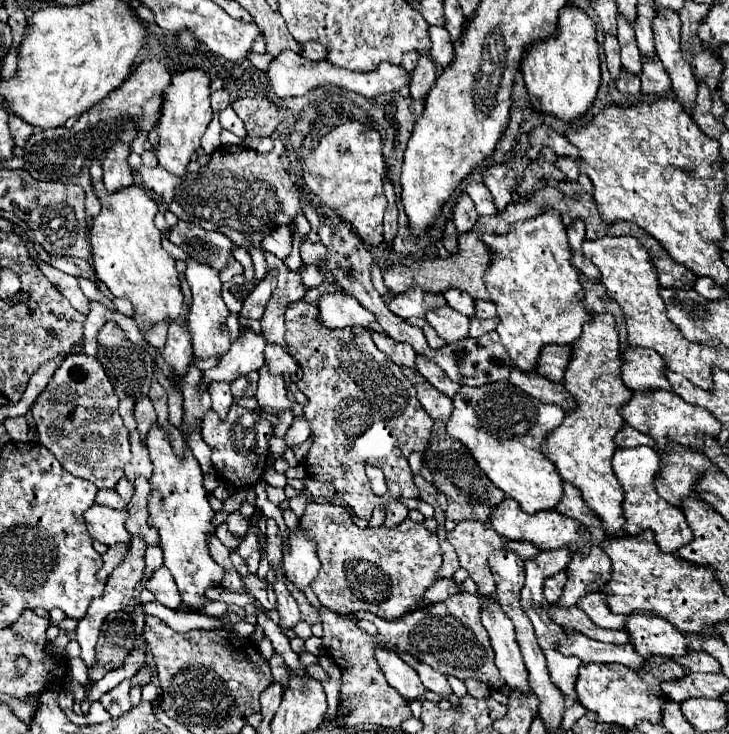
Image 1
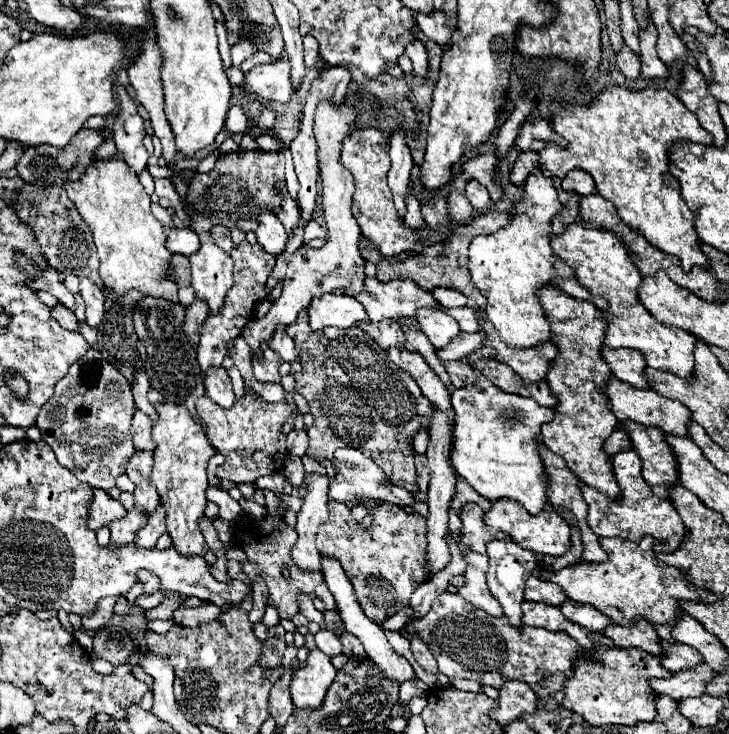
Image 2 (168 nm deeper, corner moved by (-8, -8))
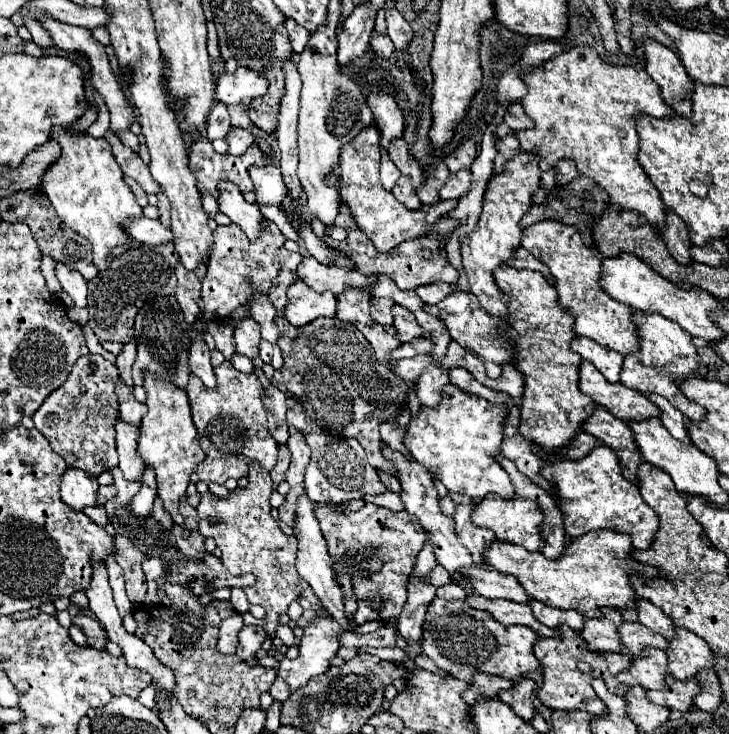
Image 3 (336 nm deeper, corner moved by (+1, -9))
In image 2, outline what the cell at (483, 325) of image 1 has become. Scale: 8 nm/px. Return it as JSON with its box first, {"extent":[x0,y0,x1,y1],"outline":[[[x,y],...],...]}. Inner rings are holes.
{"extent":[438,332,484,360],"outline":[[[472,332],[472,334],[460,334],[448,346],[438,350],[440,360],[460,360],[470,352],[482,347],[484,332]]]}

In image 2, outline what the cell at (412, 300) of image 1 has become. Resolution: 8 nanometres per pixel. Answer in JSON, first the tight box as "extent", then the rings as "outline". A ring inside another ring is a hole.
{"extent":[342,278,436,320],"outline":[[[376,278],[364,280],[364,290],[356,294],[354,290],[342,290],[348,296],[354,296],[368,312],[370,320],[386,320],[386,318],[412,318],[416,308],[434,308],[436,300],[432,292],[418,288],[412,280],[390,280],[380,282]]]}

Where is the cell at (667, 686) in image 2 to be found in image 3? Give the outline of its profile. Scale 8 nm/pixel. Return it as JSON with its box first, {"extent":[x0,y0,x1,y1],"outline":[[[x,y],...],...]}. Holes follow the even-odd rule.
{"extent":[617,651,669,689],"outline":[[[647,651],[647,657],[633,657],[633,665],[629,671],[619,673],[617,679],[629,687],[641,685],[643,689],[667,689],[669,665],[667,655],[663,651]]]}

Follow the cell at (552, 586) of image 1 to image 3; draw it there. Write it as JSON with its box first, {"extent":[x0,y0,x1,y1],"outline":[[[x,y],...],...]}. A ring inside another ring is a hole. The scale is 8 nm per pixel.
{"extent":[465,567,533,603],"outline":[[[469,567],[465,571],[465,579],[483,597],[501,597],[501,599],[509,599],[515,603],[533,601],[533,597],[521,587],[521,583],[513,575],[501,575],[495,569],[481,571],[479,567]]]}

